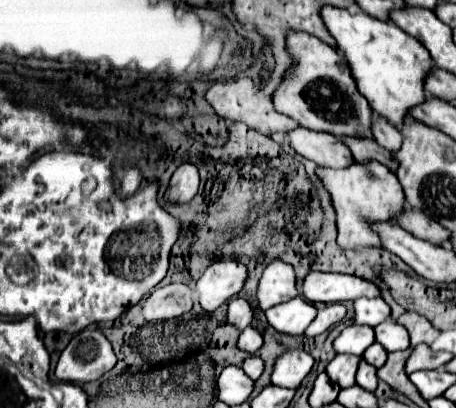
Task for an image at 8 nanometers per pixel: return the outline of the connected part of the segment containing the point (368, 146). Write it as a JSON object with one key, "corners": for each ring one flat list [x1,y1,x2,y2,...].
{"corners":[[340,137,342,141,344,141,344,145,348,145,348,149,352,151,352,155,354,155,354,159,358,161,358,163,364,163,364,161,368,161,368,159,376,159,376,161,380,161,380,163,384,163,390,171,396,171,396,161,392,159,392,155,390,155,390,151,384,151,384,147,380,147,378,143,376,143,376,139,360,139,360,137]]}

